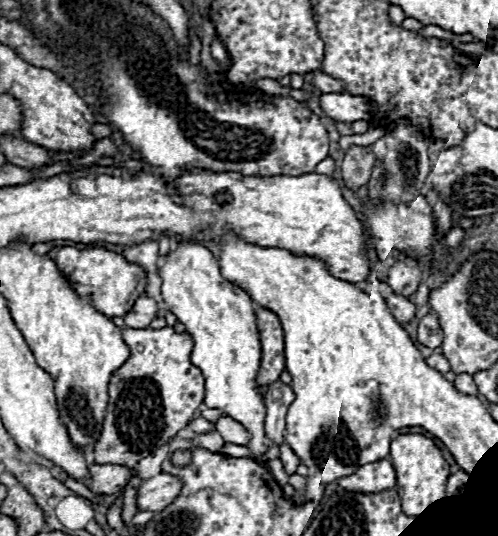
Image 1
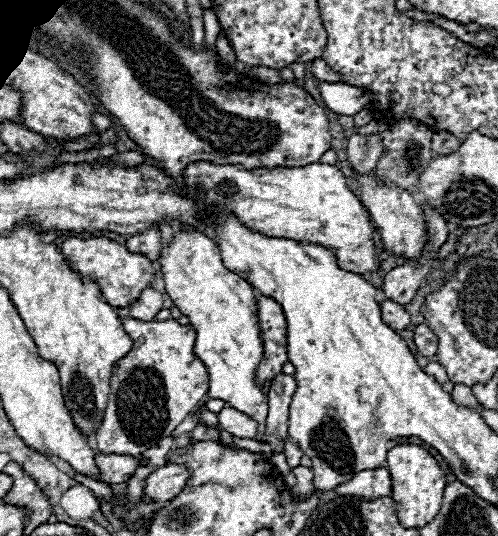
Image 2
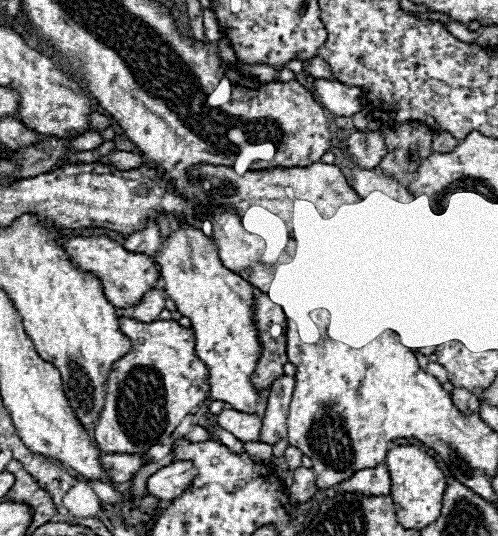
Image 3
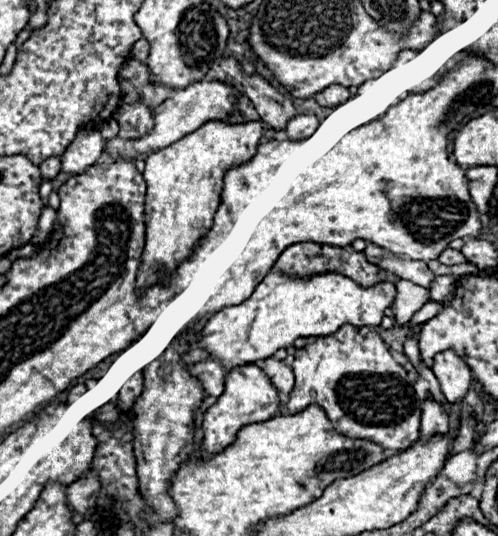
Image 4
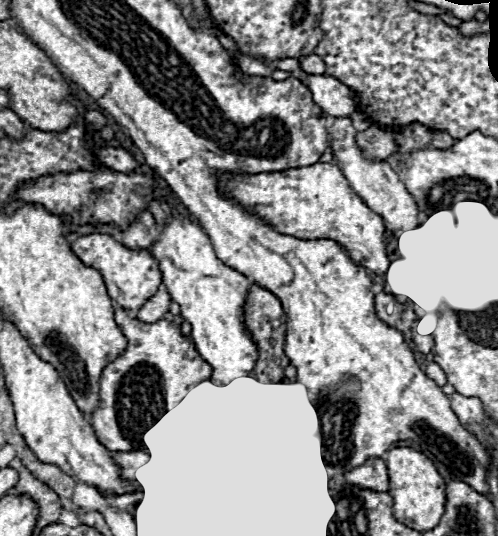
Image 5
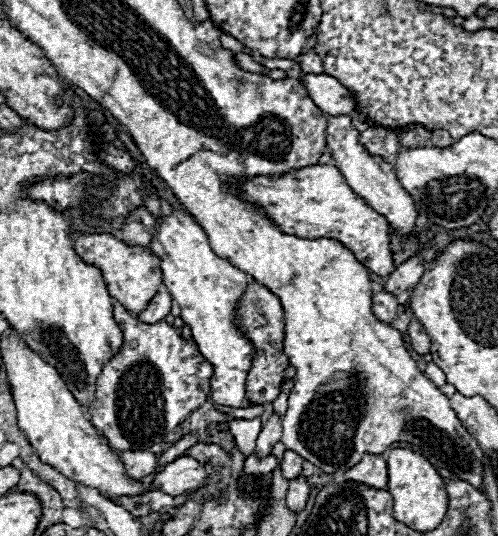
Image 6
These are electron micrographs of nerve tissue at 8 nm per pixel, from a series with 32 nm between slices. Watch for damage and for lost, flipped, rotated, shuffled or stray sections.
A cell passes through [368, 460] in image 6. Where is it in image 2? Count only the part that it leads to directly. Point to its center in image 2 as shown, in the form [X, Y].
[377, 484]

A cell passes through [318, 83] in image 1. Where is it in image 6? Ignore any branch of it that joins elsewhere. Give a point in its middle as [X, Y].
[311, 63]

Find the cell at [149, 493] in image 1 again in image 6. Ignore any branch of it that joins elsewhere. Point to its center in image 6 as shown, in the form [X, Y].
[185, 474]

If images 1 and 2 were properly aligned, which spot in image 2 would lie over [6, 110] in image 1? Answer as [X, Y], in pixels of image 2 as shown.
[9, 101]

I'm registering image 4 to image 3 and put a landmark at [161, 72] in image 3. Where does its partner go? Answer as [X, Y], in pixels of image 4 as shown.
[37, 323]

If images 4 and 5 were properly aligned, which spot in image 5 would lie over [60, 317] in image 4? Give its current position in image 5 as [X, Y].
[170, 94]

